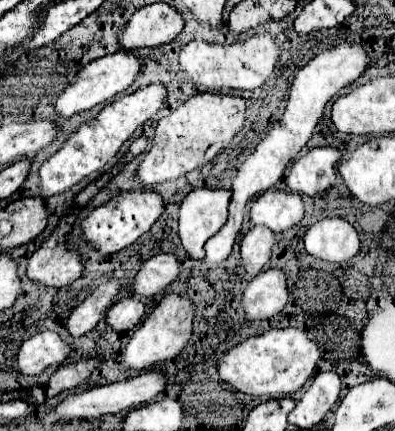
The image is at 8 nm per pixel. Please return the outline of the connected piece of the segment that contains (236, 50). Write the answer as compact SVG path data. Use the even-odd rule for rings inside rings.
M257 32L235 44L213 44L205 40L189 42L181 54L179 64L185 72L185 78L191 82L203 84L211 92L245 92L263 86L279 60L279 46L273 36L267 32Z

